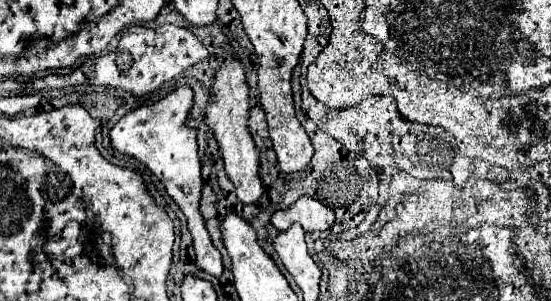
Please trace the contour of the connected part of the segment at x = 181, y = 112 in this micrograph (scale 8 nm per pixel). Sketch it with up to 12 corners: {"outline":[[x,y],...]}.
{"outline":[[188,84],[122,116],[118,152],[142,162],[180,206],[198,268],[222,276],[198,210],[198,130]]}

